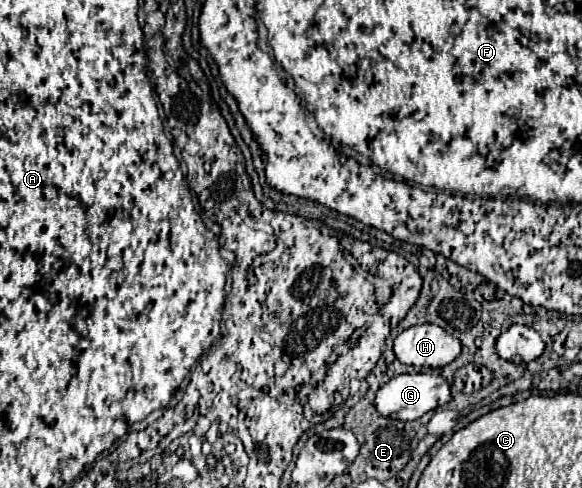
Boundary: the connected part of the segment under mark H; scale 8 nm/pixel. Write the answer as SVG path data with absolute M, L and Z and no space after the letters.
M436 324L410 326L394 340L396 358L416 370L444 368L460 350L460 340Z

